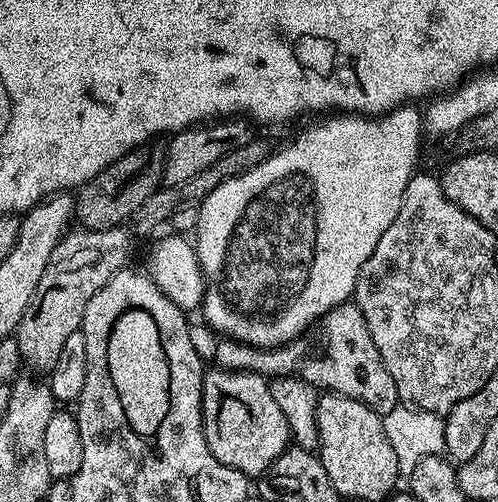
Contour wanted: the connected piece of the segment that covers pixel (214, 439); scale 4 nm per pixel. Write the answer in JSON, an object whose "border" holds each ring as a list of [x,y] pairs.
{"border":[[[205,370],[202,389],[202,417],[206,445],[210,445],[210,453],[214,453],[214,457],[218,457],[222,465],[230,465],[230,469],[238,469],[249,477],[263,476],[268,466],[290,445],[286,417],[282,417],[282,412],[268,388],[269,380],[265,376],[256,375],[253,371],[215,370]]]}

